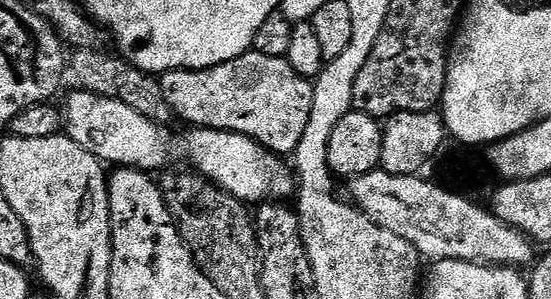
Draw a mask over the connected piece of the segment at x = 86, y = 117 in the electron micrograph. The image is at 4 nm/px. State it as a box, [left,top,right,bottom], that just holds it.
[60,88,296,204]

